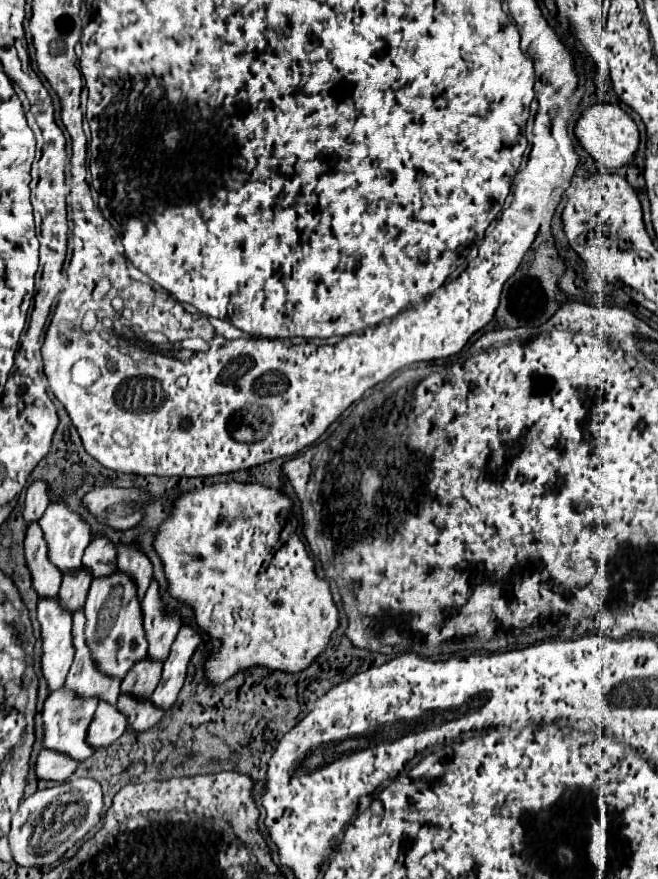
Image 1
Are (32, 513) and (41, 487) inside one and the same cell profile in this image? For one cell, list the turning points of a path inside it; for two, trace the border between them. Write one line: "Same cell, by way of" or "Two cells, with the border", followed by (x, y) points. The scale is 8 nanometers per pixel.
Same cell, by way of (32, 505)

